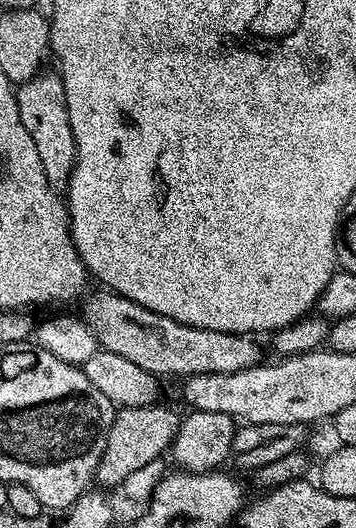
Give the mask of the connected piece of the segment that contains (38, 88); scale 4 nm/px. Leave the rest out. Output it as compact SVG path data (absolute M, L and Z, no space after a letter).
M39 72L37 76L17 86L20 123L24 123L24 131L28 131L28 135L32 135L32 143L36 143L36 155L40 155L48 183L54 190L62 191L70 181L70 173L74 169L76 139L68 123L68 103L62 78L57 72L46 72Z

